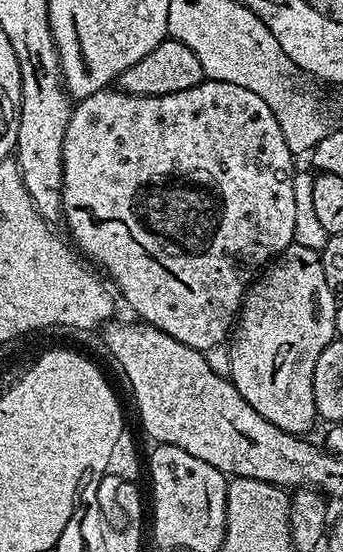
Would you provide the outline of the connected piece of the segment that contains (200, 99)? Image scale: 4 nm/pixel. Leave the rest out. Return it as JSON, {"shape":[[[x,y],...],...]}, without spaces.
{"shape":[[[209,79],[185,92],[161,96],[135,96],[109,86],[79,101],[73,107],[70,122],[66,126],[66,136],[62,142],[60,211],[62,224],[68,227],[72,235],[71,243],[98,267],[108,271],[107,279],[114,288],[116,283],[115,291],[124,295],[125,302],[141,316],[137,317],[143,323],[153,324],[158,330],[170,334],[170,338],[178,338],[178,342],[199,352],[205,353],[229,339],[248,285],[265,265],[285,252],[294,240],[294,157],[290,146],[286,146],[286,138],[282,136],[284,125],[281,117],[277,109],[275,112],[270,105],[268,100],[258,98],[258,94],[242,86],[234,86],[234,82]]]}

